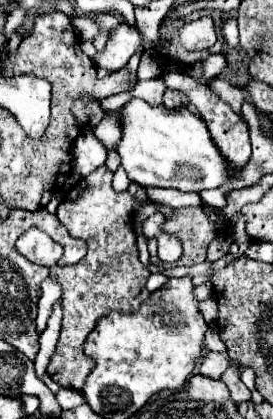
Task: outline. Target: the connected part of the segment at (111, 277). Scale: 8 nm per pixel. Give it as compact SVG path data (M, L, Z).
M102 165L92 175L80 179L76 185L70 187L56 211L58 221L68 229L68 233L76 239L80 237L88 245L88 253L76 265L59 266L57 262L62 257L62 247L36 227L28 229L16 241L16 249L26 259L36 265L48 267L50 275L56 275L62 283L62 329L56 351L48 363L48 373L60 387L82 391L84 381L94 367L94 361L84 355L82 345L88 333L94 329L96 321L110 311L132 313L150 295L146 289L146 279L150 271L138 259L132 213L132 195L128 191L116 193L112 189L112 173Z

